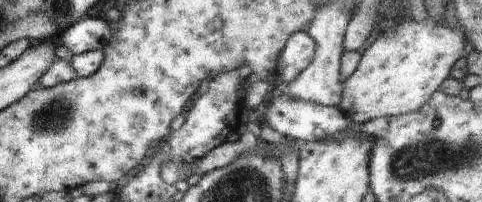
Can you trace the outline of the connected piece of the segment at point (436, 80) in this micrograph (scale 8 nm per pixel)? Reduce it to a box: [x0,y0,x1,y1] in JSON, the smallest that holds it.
[339,18,466,120]

